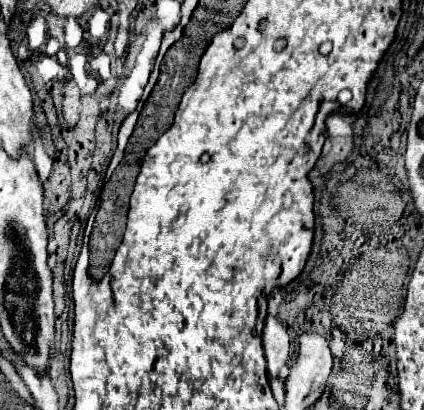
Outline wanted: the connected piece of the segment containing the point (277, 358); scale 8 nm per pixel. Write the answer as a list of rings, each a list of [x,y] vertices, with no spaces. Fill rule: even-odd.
[[[267,315],[263,327],[263,351],[267,359],[267,371],[271,373],[271,377],[277,377],[279,369],[287,365],[289,349],[291,349],[291,341],[285,327],[277,321],[277,317]]]

